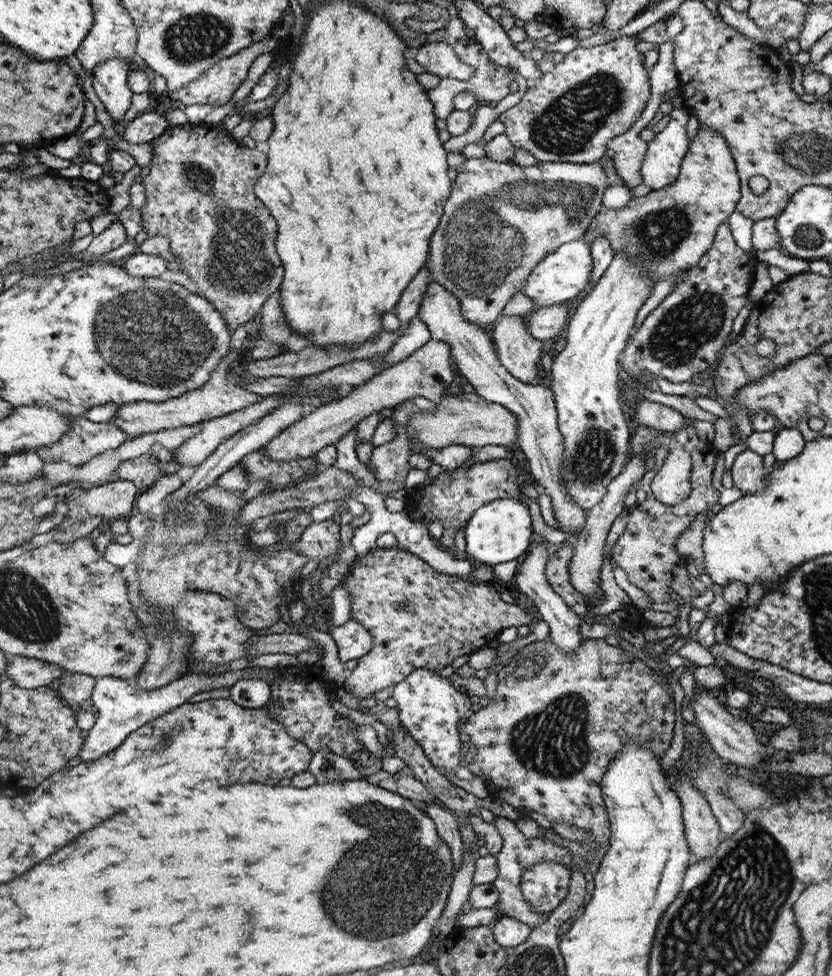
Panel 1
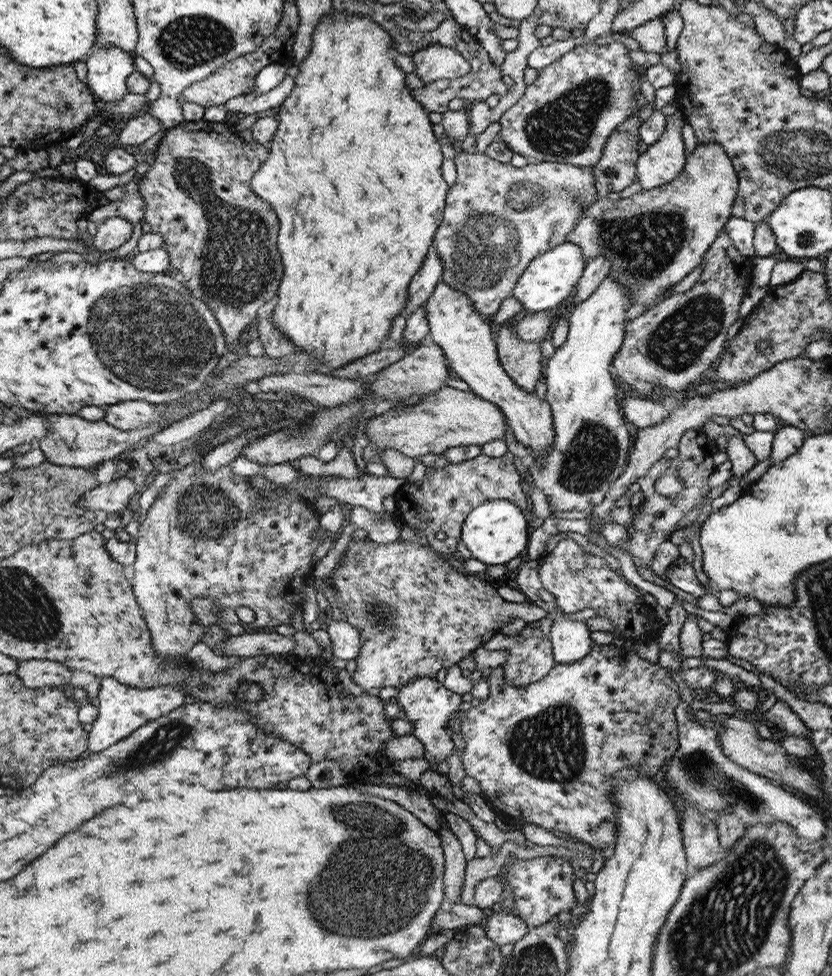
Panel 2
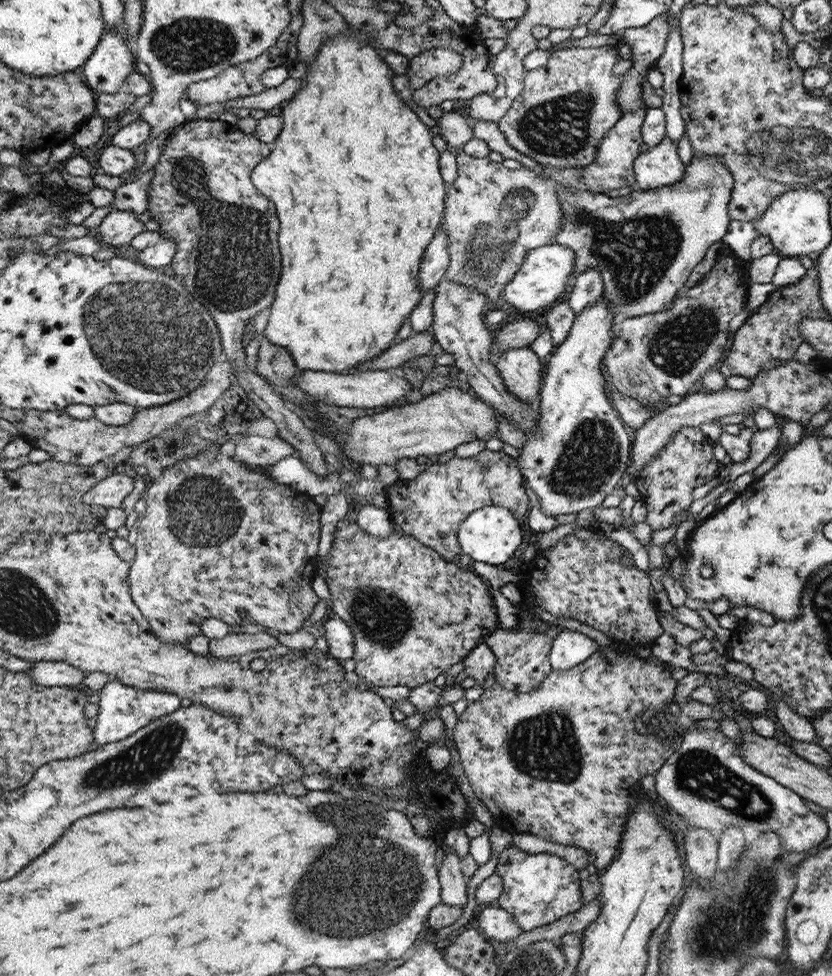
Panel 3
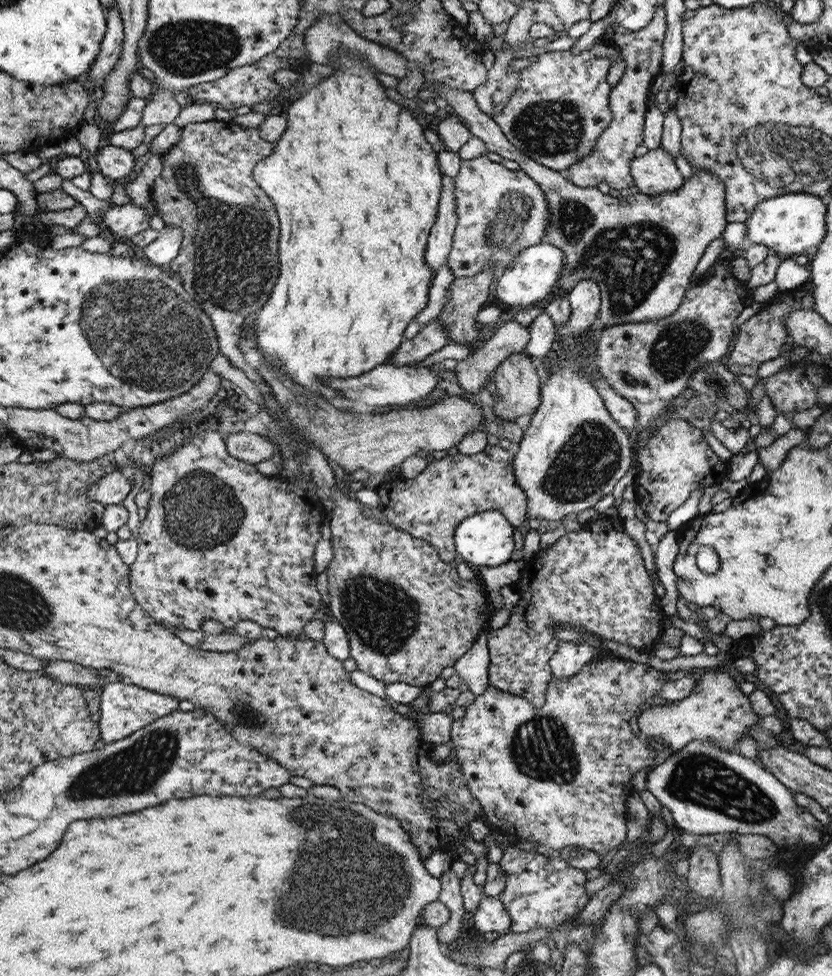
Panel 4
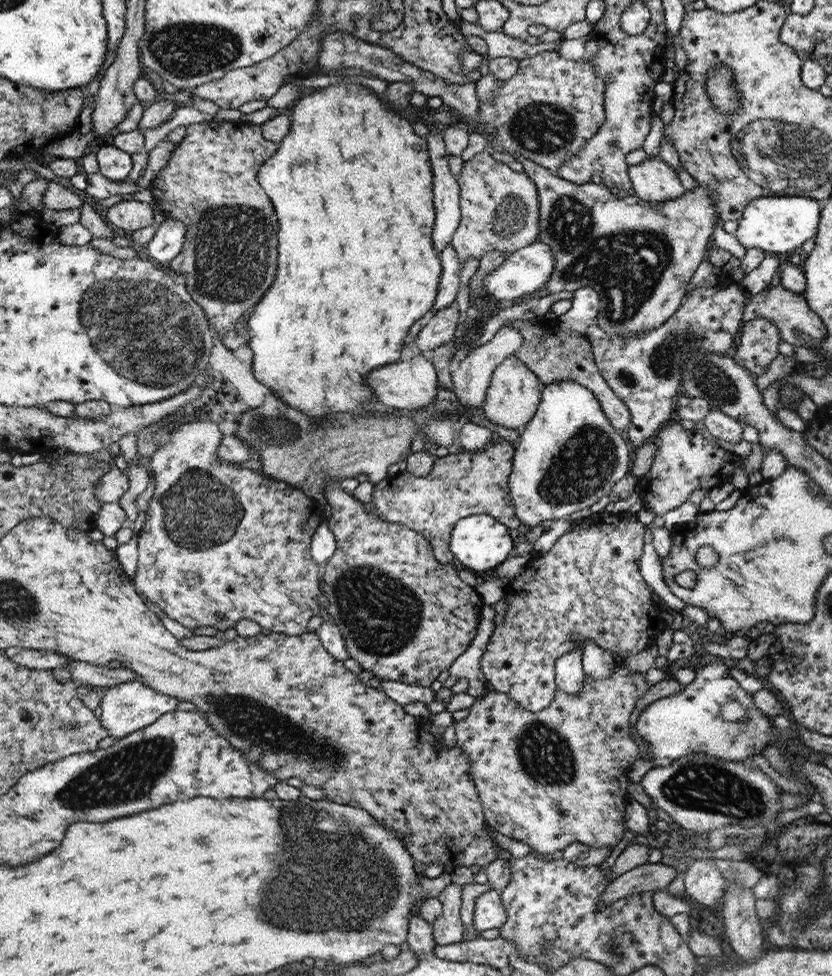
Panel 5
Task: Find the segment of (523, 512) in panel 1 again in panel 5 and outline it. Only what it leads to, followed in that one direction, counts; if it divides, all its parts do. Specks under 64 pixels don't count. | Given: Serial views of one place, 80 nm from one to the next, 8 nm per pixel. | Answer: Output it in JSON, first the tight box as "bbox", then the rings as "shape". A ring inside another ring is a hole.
{"bbox":[450,515,514,573],"shape":[[[470,515],[455,524],[451,534],[450,550],[455,554],[464,569],[474,573],[493,570],[508,561],[510,552],[514,550],[514,540],[508,534],[506,525],[492,515]]]}

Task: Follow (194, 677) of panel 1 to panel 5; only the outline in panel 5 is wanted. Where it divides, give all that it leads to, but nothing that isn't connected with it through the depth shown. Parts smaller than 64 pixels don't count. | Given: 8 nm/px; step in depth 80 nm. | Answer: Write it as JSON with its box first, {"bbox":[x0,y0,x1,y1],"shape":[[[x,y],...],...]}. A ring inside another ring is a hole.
{"bbox":[99,681,179,738],"shape":[[[130,681],[114,685],[101,690],[101,713],[99,719],[104,726],[110,729],[114,738],[124,738],[144,727],[150,727],[152,723],[163,715],[174,712],[178,708],[179,699],[156,692],[150,685],[138,681]]]}

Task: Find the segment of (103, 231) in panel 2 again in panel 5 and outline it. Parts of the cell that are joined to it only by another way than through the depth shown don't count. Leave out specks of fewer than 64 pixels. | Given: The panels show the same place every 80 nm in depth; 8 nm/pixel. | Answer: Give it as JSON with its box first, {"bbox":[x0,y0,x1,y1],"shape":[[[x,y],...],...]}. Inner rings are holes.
{"bbox":[106,201,155,234],"shape":[[[120,201],[108,209],[106,218],[120,231],[131,234],[141,228],[153,226],[155,210],[145,202]]]}

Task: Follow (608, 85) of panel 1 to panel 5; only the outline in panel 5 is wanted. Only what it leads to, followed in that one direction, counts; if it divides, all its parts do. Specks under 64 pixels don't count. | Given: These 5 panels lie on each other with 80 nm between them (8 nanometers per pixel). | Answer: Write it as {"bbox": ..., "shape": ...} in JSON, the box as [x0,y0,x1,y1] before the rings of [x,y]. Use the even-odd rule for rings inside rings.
{"bbox":[475,51,606,172],"shape":[[[558,51],[542,52],[536,56],[520,61],[520,66],[510,80],[502,82],[498,95],[489,102],[480,102],[478,121],[475,128],[480,128],[488,138],[488,151],[496,150],[504,153],[518,153],[544,168],[556,172],[563,164],[583,150],[585,144],[600,131],[606,120],[606,104],[604,84],[585,57],[580,60],[566,60]]]}

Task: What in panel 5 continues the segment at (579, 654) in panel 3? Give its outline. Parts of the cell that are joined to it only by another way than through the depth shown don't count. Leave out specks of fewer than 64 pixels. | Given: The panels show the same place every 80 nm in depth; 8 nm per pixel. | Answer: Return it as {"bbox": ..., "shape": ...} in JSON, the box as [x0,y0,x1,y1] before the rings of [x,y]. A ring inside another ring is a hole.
{"bbox":[555,648,586,695],"shape":[[[573,648],[566,655],[559,656],[555,664],[555,683],[559,691],[577,695],[582,690],[586,678],[582,666],[583,655],[584,650]]]}

